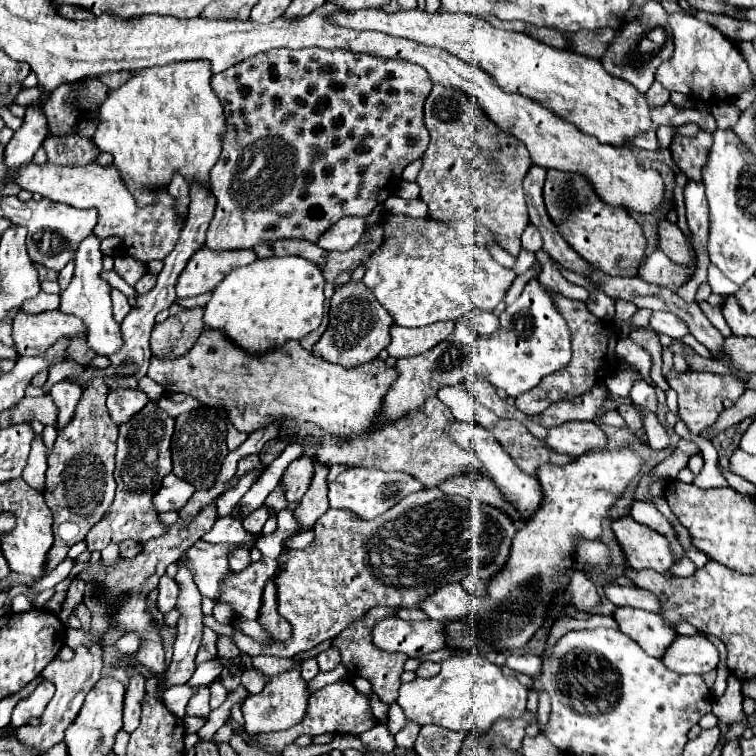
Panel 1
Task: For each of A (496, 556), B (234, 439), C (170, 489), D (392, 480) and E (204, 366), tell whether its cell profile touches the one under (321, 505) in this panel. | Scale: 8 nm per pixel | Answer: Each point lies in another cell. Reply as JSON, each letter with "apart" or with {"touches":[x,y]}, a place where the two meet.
{"A":{"touches":[320,516]},"B":"apart","C":"apart","D":{"touches":[327,495]},"E":{"touches":[321,461]}}

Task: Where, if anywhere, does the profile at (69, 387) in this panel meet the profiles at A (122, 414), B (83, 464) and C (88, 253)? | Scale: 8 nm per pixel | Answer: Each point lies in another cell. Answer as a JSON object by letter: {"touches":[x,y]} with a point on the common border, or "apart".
{"A":"apart","B":{"touches":[74,409]},"C":"apart"}

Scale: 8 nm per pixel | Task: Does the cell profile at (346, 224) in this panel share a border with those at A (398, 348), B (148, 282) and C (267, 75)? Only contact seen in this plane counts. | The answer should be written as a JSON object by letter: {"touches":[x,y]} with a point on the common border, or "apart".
{"A":"apart","B":"apart","C":{"touches":[338,221]}}

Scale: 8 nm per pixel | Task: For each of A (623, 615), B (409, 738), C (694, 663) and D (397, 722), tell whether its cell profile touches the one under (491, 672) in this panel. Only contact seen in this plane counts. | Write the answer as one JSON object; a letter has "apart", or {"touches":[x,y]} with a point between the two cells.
{"A":"apart","B":{"touches":[414,722]},"C":"apart","D":{"touches":[402,709]}}

